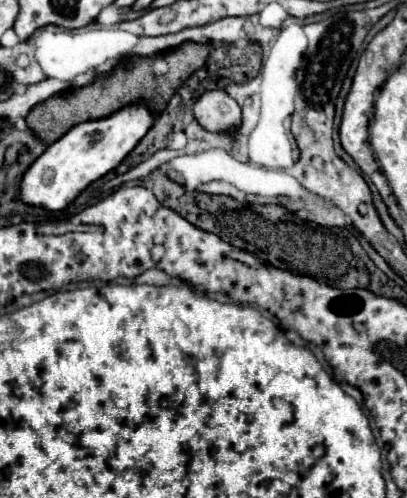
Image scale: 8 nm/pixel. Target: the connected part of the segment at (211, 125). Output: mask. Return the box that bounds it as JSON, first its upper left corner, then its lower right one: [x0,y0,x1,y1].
[194,90,240,132]

